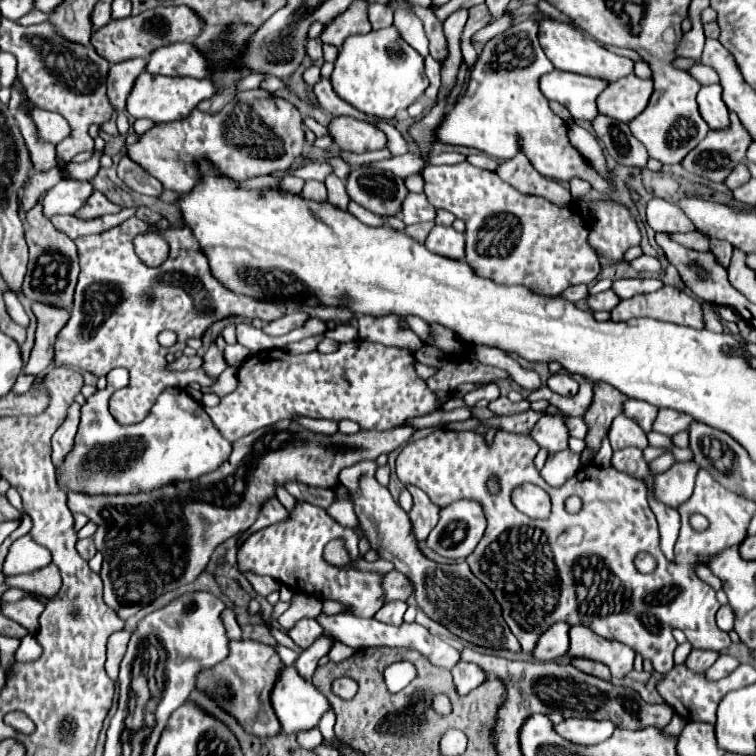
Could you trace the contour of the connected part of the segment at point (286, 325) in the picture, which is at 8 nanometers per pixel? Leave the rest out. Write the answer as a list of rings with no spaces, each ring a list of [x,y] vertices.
[[[293,312],[293,314],[285,314],[283,318],[277,318],[273,322],[267,322],[263,326],[263,332],[269,336],[283,336],[287,332],[291,332],[293,328],[301,326],[307,320],[307,316],[303,316],[303,312]]]

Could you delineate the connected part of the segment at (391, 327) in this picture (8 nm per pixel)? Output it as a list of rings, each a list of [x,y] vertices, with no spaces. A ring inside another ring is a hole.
[[[361,316],[359,318],[359,338],[369,342],[379,342],[383,346],[397,346],[417,352],[423,342],[411,330],[403,330],[399,316]]]

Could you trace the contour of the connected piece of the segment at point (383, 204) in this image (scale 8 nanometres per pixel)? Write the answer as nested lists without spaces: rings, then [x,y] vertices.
[[[353,168],[345,186],[347,186],[347,194],[351,196],[351,200],[355,200],[363,208],[367,208],[367,210],[371,210],[383,218],[401,214],[401,206],[409,194],[403,178],[395,176],[393,172],[375,170],[375,168]]]

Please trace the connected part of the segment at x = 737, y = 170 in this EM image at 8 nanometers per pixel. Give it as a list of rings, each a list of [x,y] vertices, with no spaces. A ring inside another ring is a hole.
[[[737,164],[737,166],[733,168],[733,172],[727,176],[725,186],[727,186],[729,190],[735,190],[735,188],[739,188],[741,184],[745,184],[749,178],[751,178],[751,176],[749,176],[749,170],[745,168],[745,164]]]

